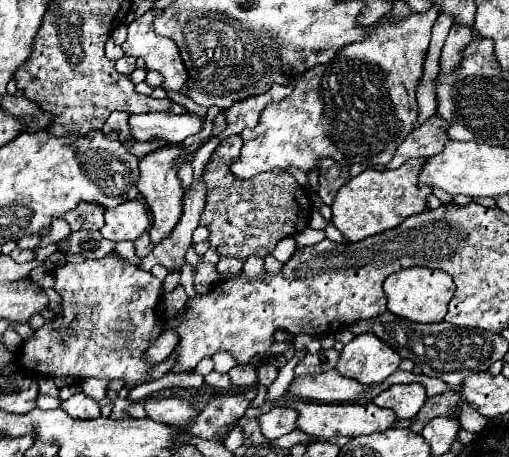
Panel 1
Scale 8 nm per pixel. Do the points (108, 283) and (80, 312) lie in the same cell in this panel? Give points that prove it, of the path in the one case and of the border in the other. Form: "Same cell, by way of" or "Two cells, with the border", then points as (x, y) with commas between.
Same cell, by way of (84, 302)

